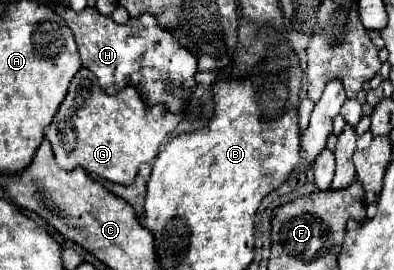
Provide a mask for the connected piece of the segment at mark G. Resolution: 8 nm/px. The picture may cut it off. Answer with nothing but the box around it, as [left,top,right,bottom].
[44,69,184,185]

